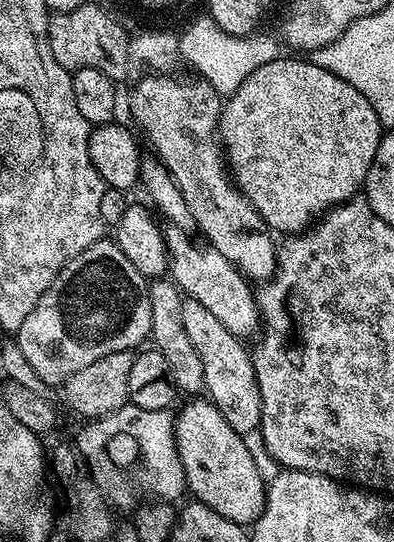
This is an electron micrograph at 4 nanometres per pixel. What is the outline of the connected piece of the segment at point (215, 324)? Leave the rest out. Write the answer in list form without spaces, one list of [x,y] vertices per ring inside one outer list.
[[[188,298],[183,302],[183,327],[187,329],[187,338],[191,338],[191,346],[195,346],[203,362],[204,395],[217,407],[219,414],[227,418],[231,430],[244,437],[248,437],[249,432],[256,433],[261,426],[263,406],[253,357],[250,349],[241,345],[244,344],[242,337],[231,334],[231,330],[227,330],[227,326],[223,326],[223,322],[207,310],[207,306]]]

